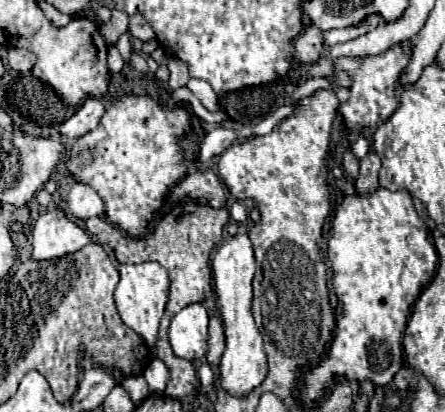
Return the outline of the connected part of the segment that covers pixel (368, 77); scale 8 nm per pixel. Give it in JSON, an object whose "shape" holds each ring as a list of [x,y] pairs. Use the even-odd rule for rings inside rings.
{"shape":[[[403,42],[397,44],[393,48],[389,48],[385,54],[381,56],[371,56],[371,58],[339,58],[335,68],[329,60],[321,58],[319,62],[315,62],[309,68],[309,76],[331,76],[335,70],[345,70],[351,74],[353,78],[353,86],[349,90],[351,98],[349,102],[339,106],[341,116],[345,118],[345,126],[347,130],[357,130],[357,128],[365,128],[365,126],[375,126],[385,122],[395,110],[397,110],[397,96],[395,96],[395,82],[399,82],[399,76],[407,64],[411,56],[411,42]]]}

